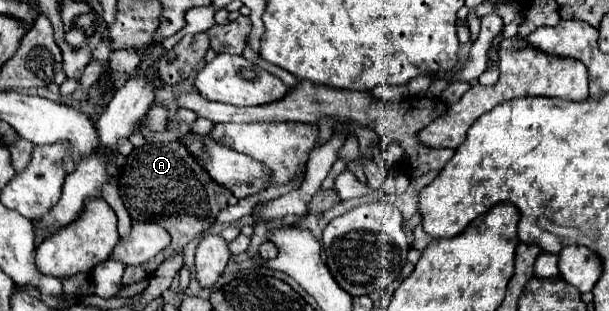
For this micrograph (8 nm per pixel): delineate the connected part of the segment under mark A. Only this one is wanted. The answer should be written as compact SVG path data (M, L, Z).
M180 141L146 143L144 147L134 149L120 167L118 191L132 221L156 223L164 227L172 237L172 243L164 251L160 251L156 259L150 259L148 263L142 265L126 267L122 279L124 287L152 277L152 273L164 259L182 251L194 237L208 231L216 215L220 213L220 195L222 195L222 209L228 205L228 197L232 195L226 187L210 179L210 175L196 163L196 159L186 151L186 147Z

